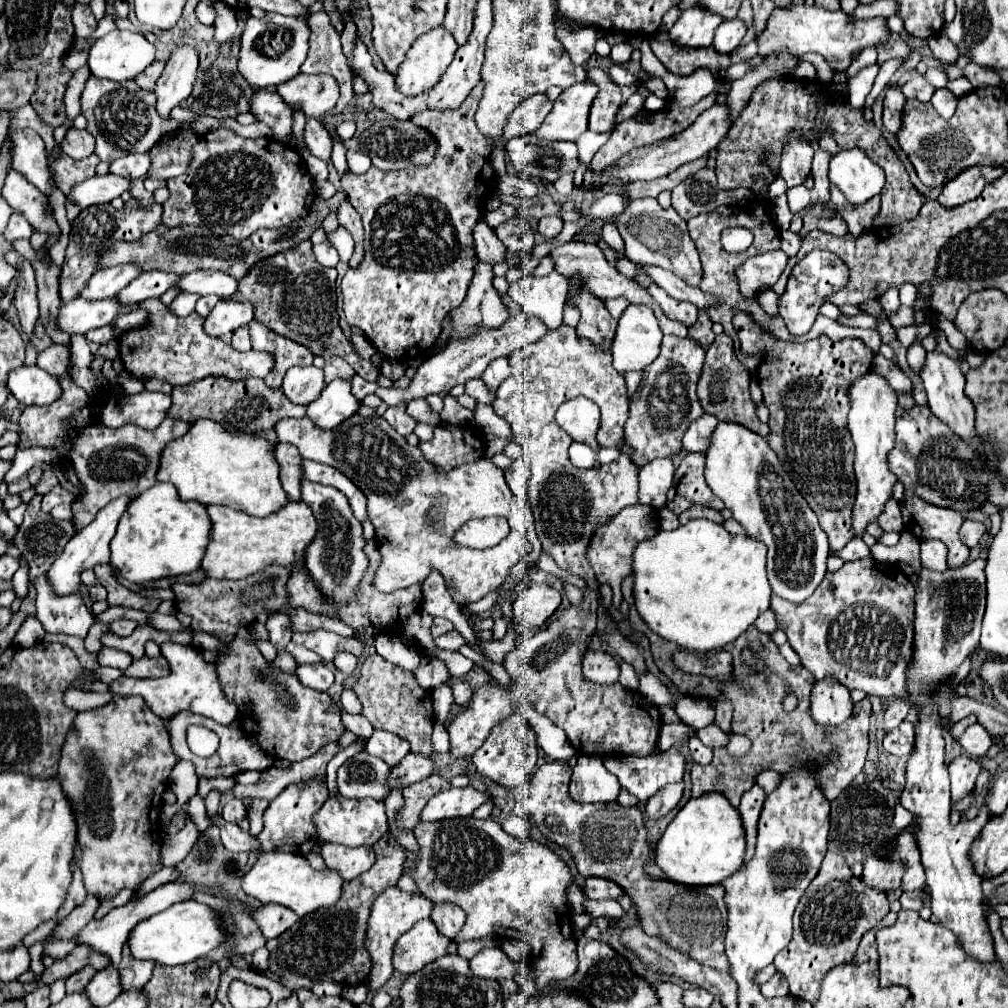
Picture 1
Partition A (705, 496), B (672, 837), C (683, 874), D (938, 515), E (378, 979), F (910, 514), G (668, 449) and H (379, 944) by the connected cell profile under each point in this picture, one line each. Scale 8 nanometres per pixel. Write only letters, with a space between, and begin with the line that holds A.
A
B C
D F
E H
G

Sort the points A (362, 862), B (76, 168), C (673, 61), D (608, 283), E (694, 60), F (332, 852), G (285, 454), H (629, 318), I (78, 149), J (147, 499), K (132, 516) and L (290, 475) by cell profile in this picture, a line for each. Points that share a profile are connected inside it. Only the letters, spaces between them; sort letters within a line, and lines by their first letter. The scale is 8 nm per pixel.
A F
B
C E
D
G L
H
I
J K

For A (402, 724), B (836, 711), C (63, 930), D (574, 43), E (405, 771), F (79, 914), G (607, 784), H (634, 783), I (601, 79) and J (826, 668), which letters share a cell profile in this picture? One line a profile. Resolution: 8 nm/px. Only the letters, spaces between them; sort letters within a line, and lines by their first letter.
A
B
C F
D
E
G
H
I
J

